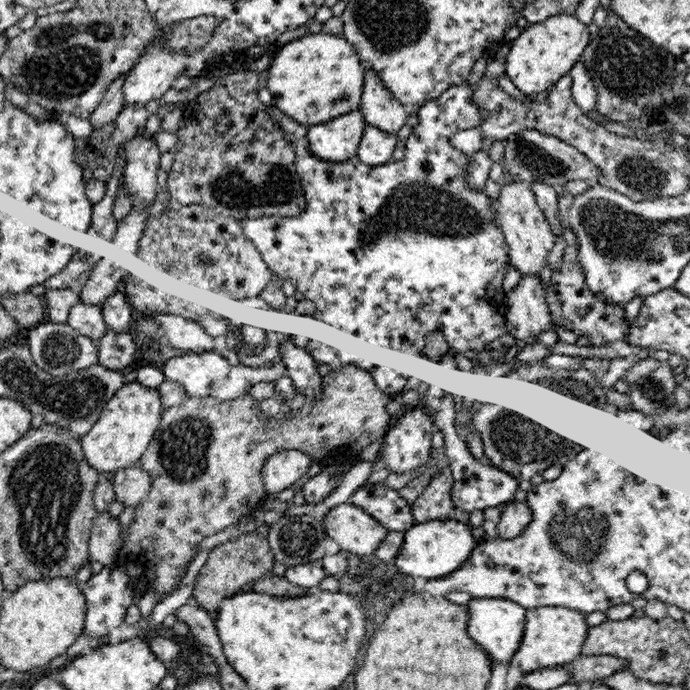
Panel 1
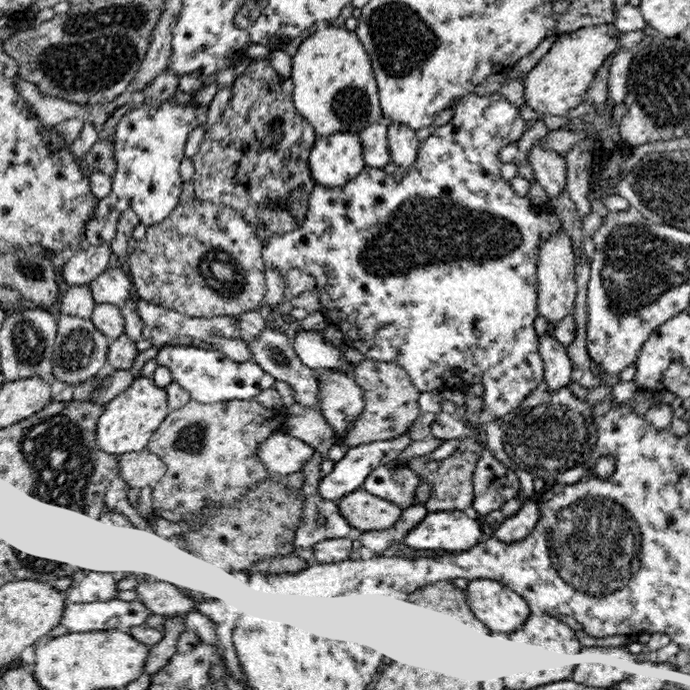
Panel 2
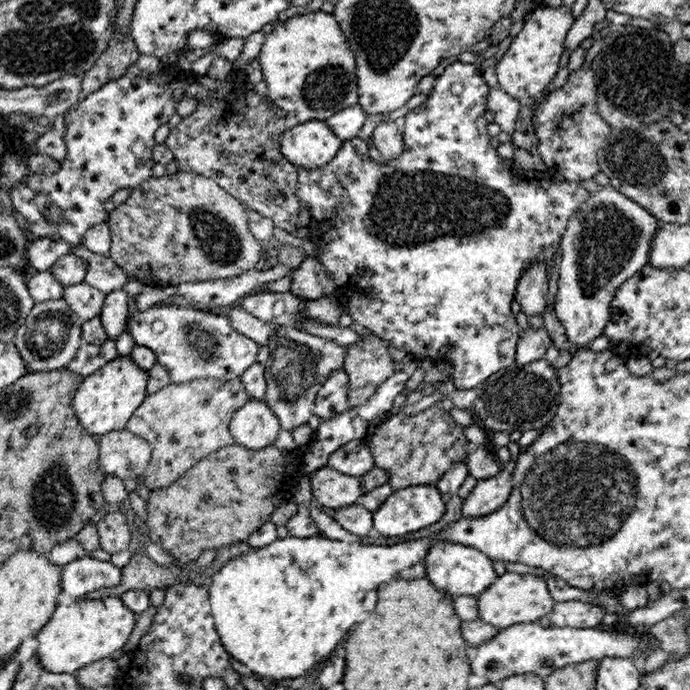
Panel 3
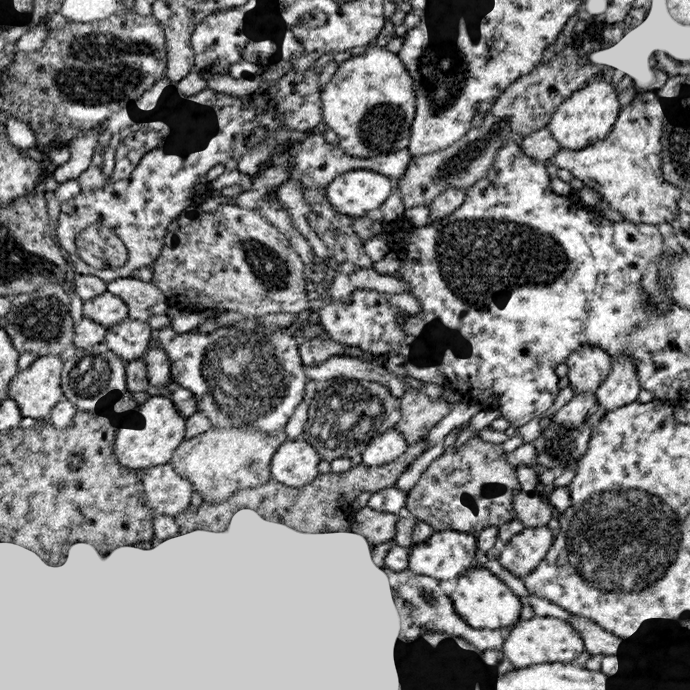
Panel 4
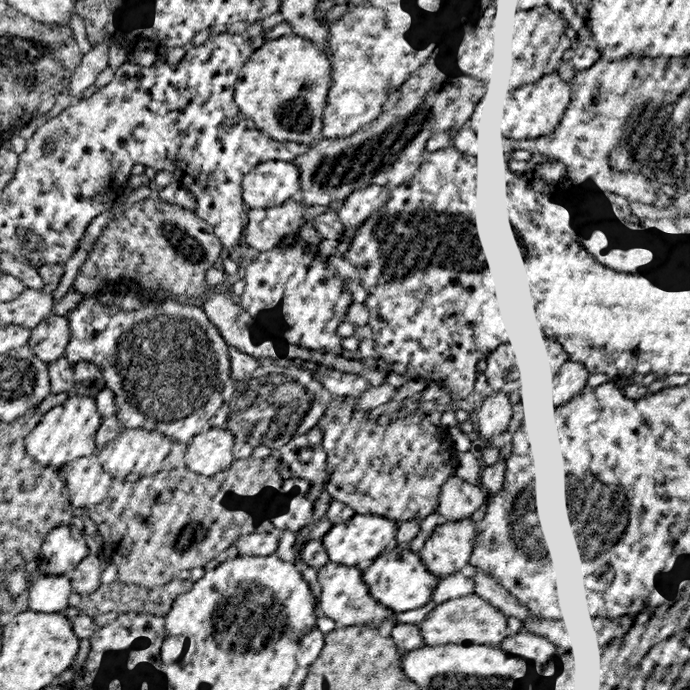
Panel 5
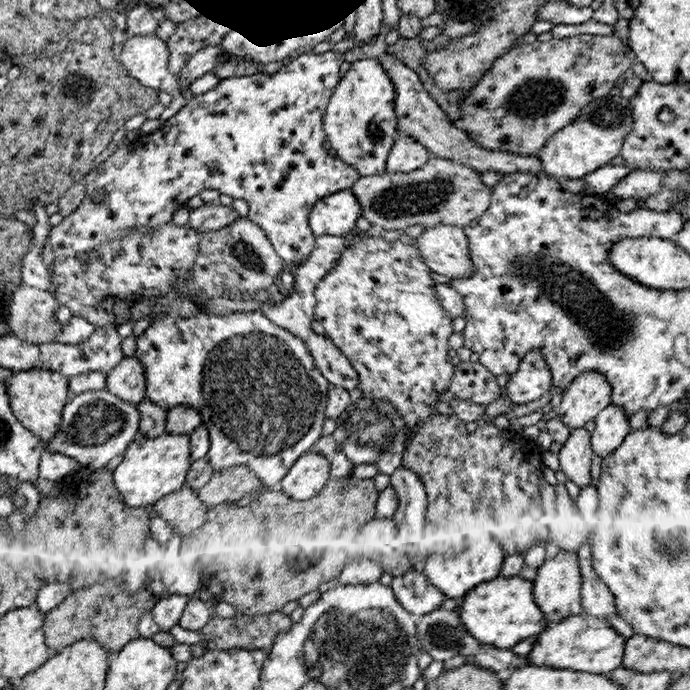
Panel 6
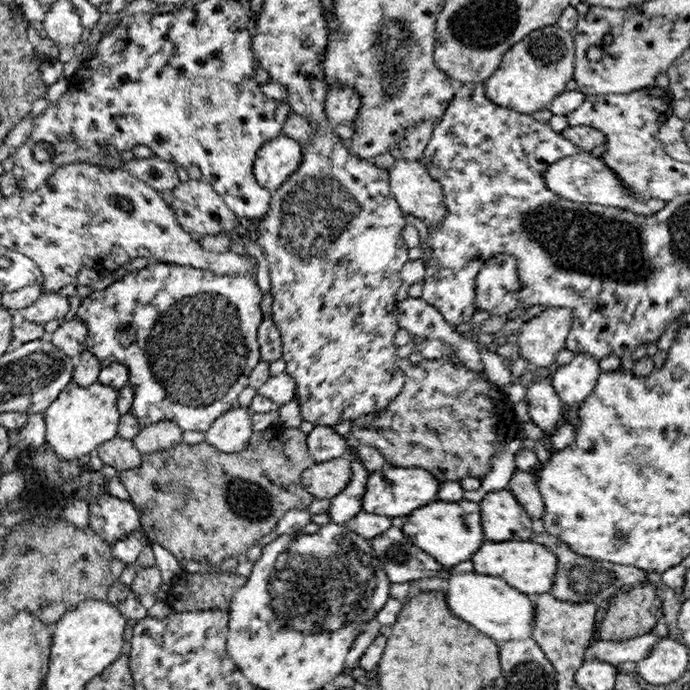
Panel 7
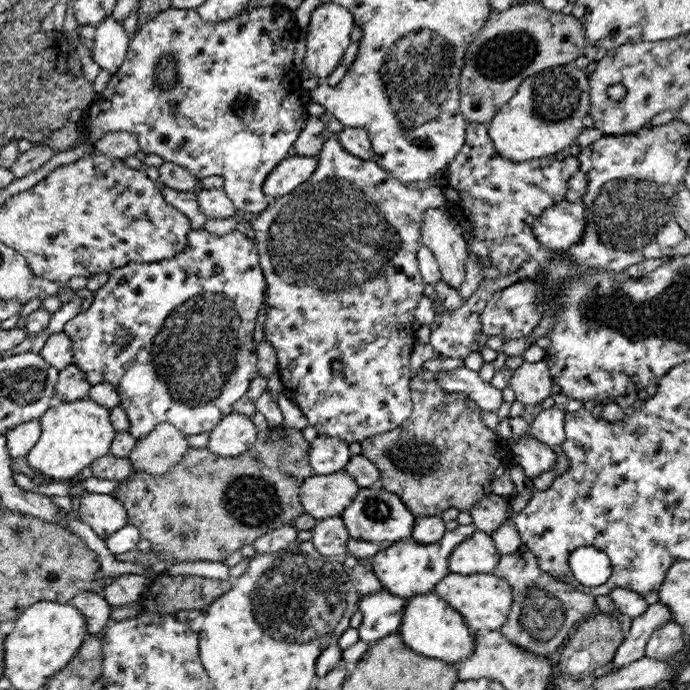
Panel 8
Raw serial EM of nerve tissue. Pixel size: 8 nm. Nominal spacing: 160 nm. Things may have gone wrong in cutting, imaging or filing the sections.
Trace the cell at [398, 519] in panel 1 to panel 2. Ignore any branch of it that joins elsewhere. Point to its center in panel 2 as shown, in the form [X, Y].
[393, 482]

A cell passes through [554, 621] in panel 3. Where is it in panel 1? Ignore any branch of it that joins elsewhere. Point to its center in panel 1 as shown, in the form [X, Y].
[663, 651]

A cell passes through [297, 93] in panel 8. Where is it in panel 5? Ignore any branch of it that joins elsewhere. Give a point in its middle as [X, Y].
[179, 119]

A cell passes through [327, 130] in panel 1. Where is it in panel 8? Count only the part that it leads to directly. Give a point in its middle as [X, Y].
[296, 171]

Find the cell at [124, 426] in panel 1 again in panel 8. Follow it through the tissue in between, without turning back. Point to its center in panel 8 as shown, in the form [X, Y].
[76, 433]

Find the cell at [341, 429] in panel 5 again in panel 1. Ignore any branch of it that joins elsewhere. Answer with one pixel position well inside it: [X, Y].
[436, 502]

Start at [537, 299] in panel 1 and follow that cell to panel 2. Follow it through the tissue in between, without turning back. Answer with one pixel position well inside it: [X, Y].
[558, 369]

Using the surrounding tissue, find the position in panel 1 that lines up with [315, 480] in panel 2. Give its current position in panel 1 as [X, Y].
[293, 495]

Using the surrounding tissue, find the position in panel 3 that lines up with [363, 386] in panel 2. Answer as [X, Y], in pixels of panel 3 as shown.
[342, 352]

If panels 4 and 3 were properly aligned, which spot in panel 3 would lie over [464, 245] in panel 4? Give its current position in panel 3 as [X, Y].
[409, 203]

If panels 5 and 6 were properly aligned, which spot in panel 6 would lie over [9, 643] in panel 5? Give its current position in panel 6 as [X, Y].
[128, 673]

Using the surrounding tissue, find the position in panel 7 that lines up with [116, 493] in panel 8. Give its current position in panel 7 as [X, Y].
[119, 487]

